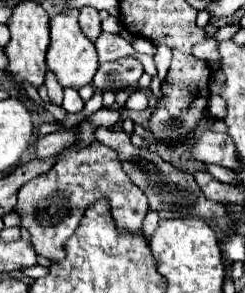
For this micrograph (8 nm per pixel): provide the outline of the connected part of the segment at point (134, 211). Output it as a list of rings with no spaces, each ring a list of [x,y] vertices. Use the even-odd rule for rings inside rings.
[[[97,141],[85,147],[71,147],[61,153],[51,171],[35,177],[19,191],[17,211],[21,213],[21,227],[31,235],[33,247],[39,255],[61,261],[65,257],[65,241],[75,233],[85,209],[99,199],[109,201],[109,211],[115,215],[115,227],[125,233],[137,233],[147,215],[147,197],[121,169],[121,161],[111,147]]]

